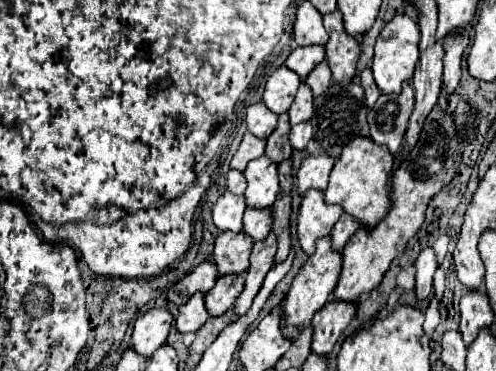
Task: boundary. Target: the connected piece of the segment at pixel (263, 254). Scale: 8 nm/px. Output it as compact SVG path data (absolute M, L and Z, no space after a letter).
M268 235L264 239L264 243L258 243L258 245L254 243L252 253L250 253L250 267L244 273L244 279L246 279L244 291L240 293L240 297L234 303L234 317L242 317L250 309L252 299L260 291L266 273L274 265L274 251L276 251L276 239L274 239L274 235Z

